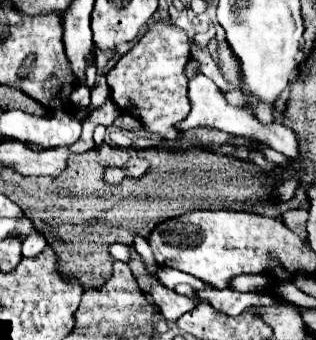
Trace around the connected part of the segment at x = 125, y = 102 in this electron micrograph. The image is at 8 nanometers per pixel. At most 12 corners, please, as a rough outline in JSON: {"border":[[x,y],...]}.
{"border":[[156,22],[106,74],[112,102],[176,141],[188,36]]}

